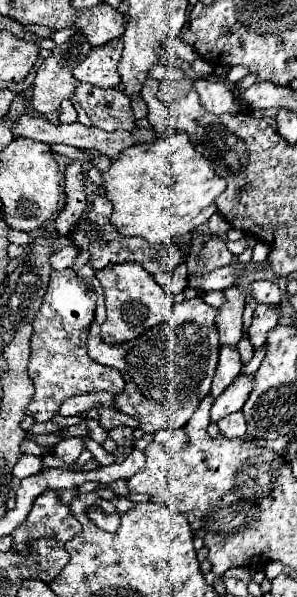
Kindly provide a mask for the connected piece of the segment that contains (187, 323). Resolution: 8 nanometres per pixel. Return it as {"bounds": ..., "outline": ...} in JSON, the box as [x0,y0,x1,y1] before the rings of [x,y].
{"bounds":[79,264,219,434],"outline":[[[91,264],[81,266],[79,276],[97,292],[97,310],[87,334],[89,356],[99,364],[107,364],[119,370],[123,374],[123,380],[127,382],[127,390],[115,396],[113,408],[127,416],[137,418],[139,428],[147,434],[165,428],[171,422],[171,416],[181,416],[185,408],[189,408],[191,418],[195,406],[209,394],[211,378],[217,366],[219,356],[219,334],[215,330],[217,308],[209,306],[201,296],[195,296],[191,300],[175,304],[173,314],[165,322],[149,328],[137,340],[129,340],[123,344],[107,344],[101,340],[99,334],[99,326],[105,320],[101,284],[95,278],[95,270],[91,268]]]}

